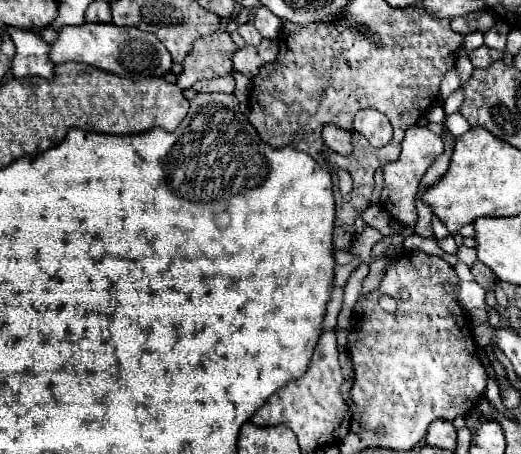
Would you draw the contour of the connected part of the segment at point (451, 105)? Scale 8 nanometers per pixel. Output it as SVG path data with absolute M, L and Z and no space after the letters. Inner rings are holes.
M460 88L460 90L456 90L454 94L450 94L450 96L448 96L448 100L444 102L444 110L446 110L446 116L450 116L450 114L458 112L460 104L462 104L462 88Z

